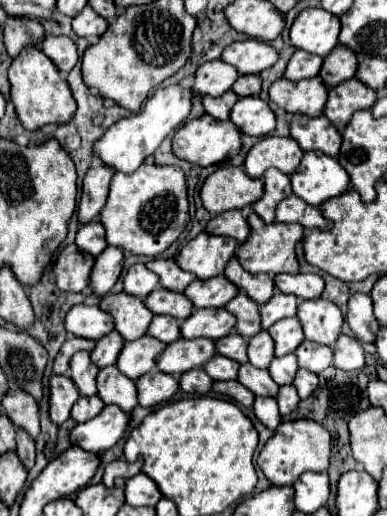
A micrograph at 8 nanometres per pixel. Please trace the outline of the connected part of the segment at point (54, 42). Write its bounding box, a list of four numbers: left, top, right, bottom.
[42,35,78,73]

